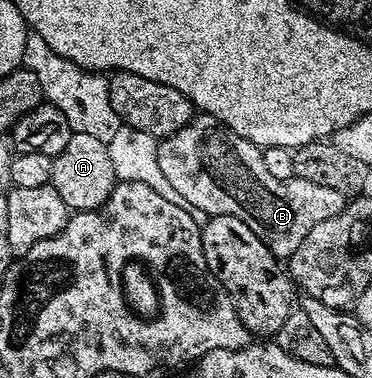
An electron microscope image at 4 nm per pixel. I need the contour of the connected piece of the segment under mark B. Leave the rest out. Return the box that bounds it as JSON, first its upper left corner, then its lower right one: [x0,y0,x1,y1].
[157,113,346,261]

